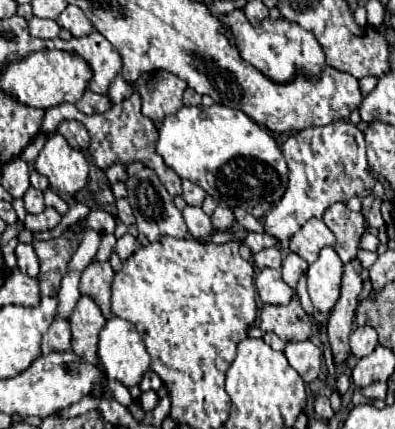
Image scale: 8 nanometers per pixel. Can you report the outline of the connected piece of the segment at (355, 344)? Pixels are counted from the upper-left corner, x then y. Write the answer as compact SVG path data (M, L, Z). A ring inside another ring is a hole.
M357 326L353 332L351 332L351 338L349 338L349 348L351 348L351 354L357 356L357 358L363 358L367 354L371 354L375 350L375 346L379 344L377 342L377 332L371 328L371 326Z

